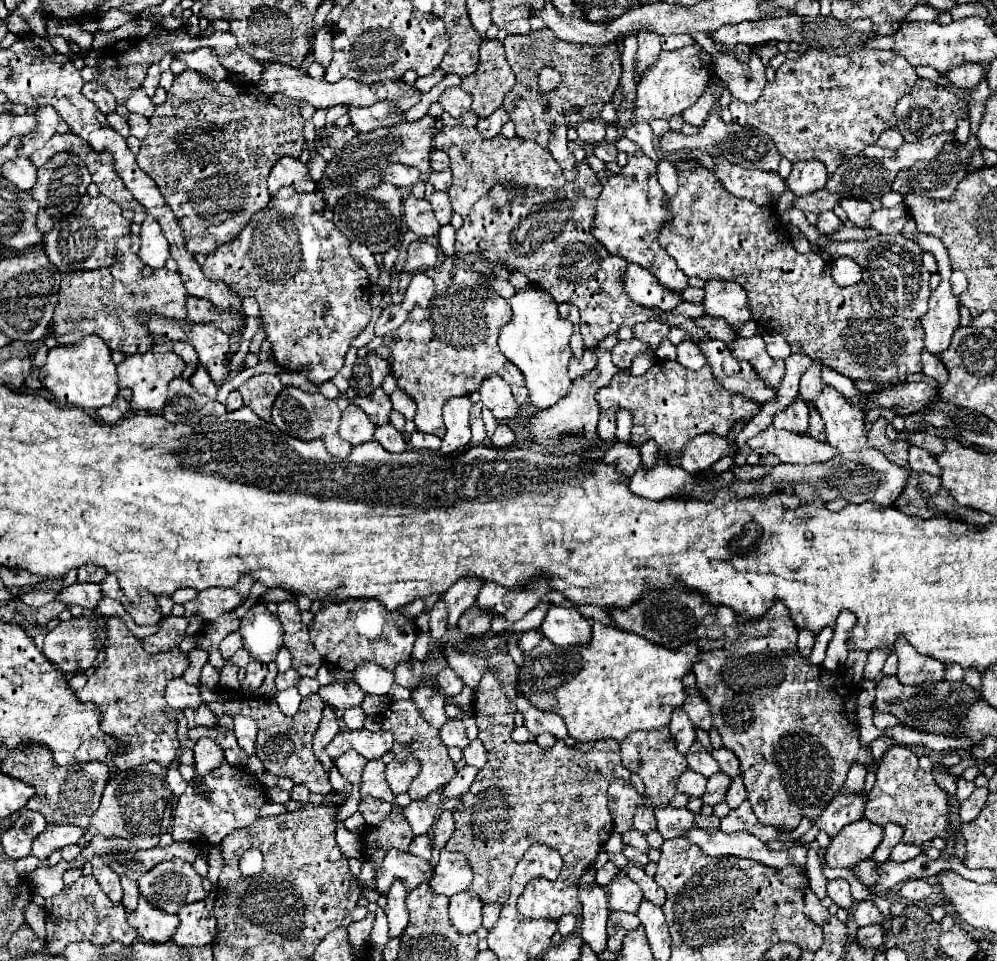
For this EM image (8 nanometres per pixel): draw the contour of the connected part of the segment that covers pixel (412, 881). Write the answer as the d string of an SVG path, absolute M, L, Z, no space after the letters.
M391 849L387 853L381 869L377 869L375 875L379 893L387 893L395 879L401 879L407 891L413 891L421 883L429 883L431 877L433 877L433 865L429 861L415 857L411 853L401 853L397 849Z

